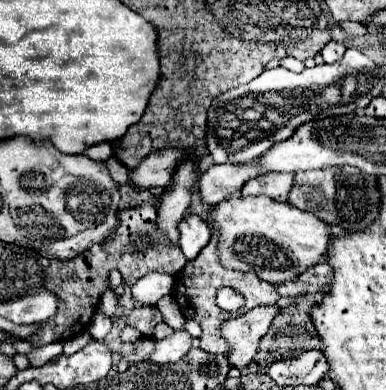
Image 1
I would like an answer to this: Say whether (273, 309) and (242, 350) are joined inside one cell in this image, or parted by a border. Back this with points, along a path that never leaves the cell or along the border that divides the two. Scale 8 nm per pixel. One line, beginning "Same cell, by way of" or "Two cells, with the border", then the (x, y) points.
Same cell, by way of (248, 338)

